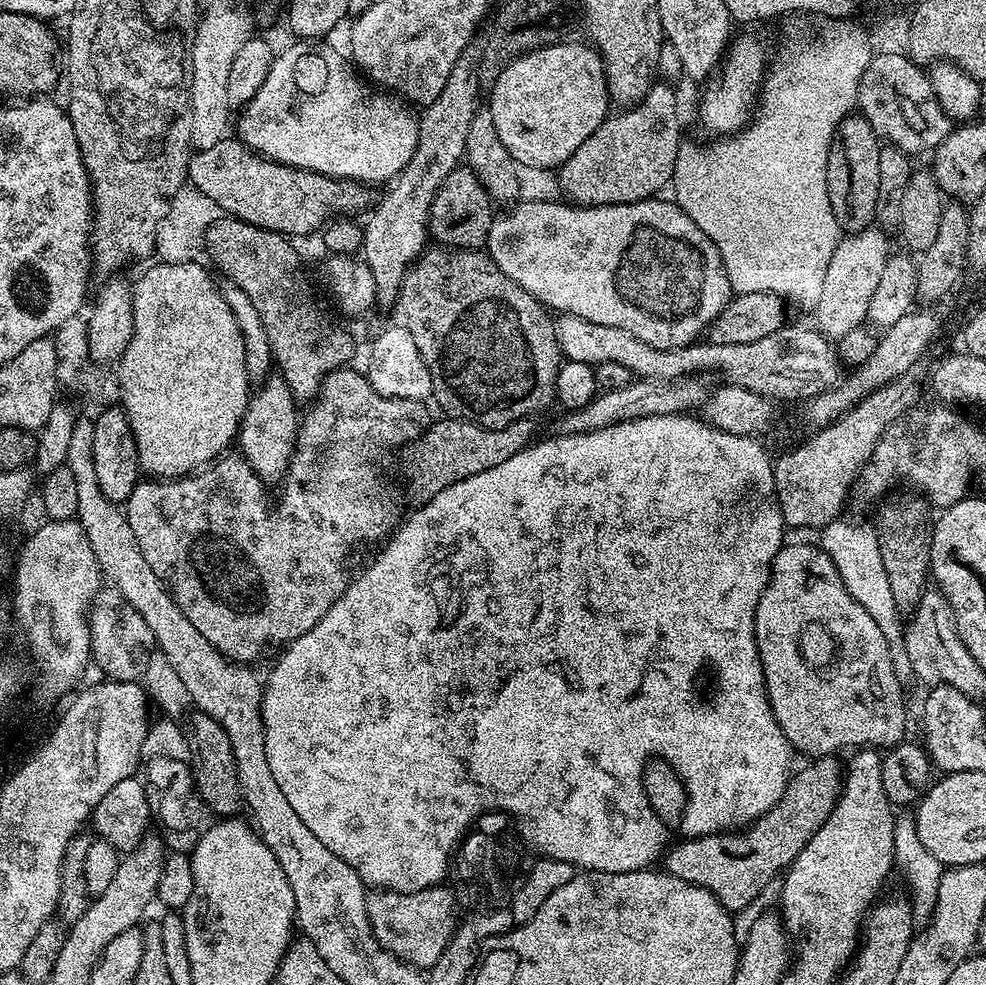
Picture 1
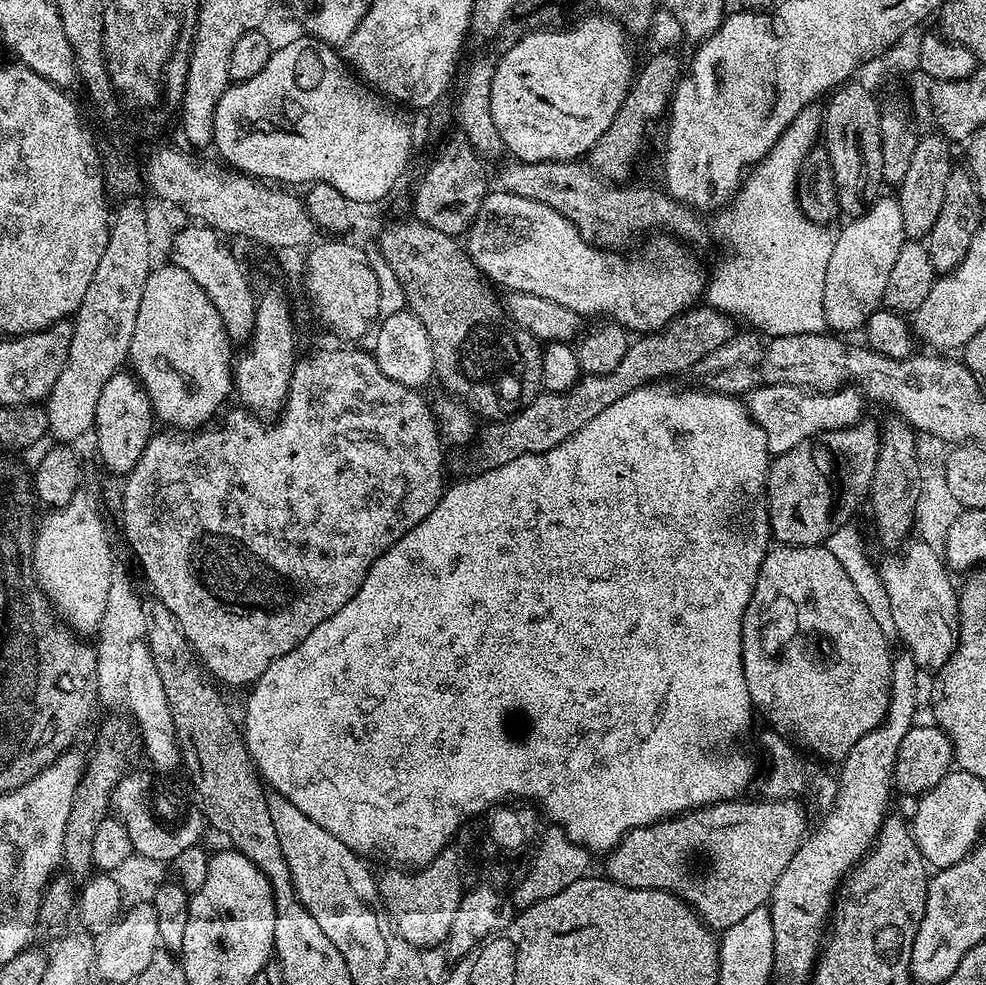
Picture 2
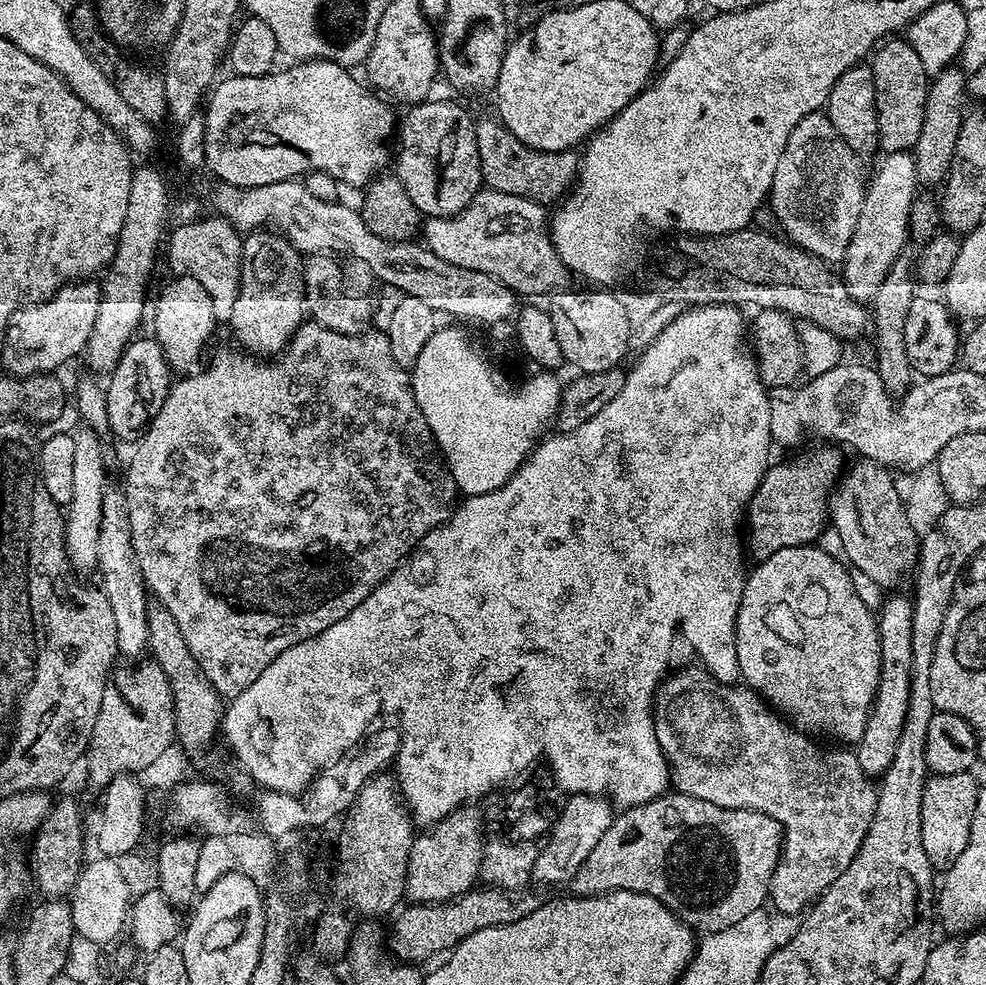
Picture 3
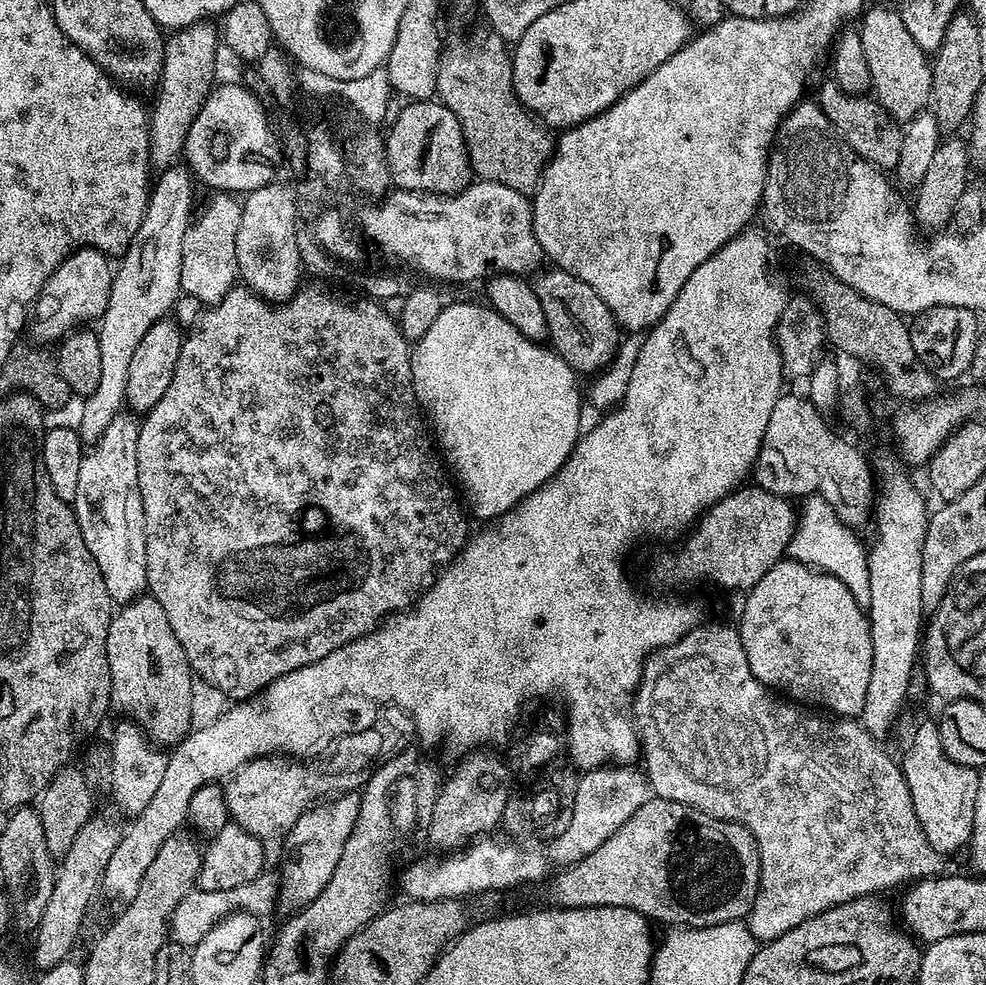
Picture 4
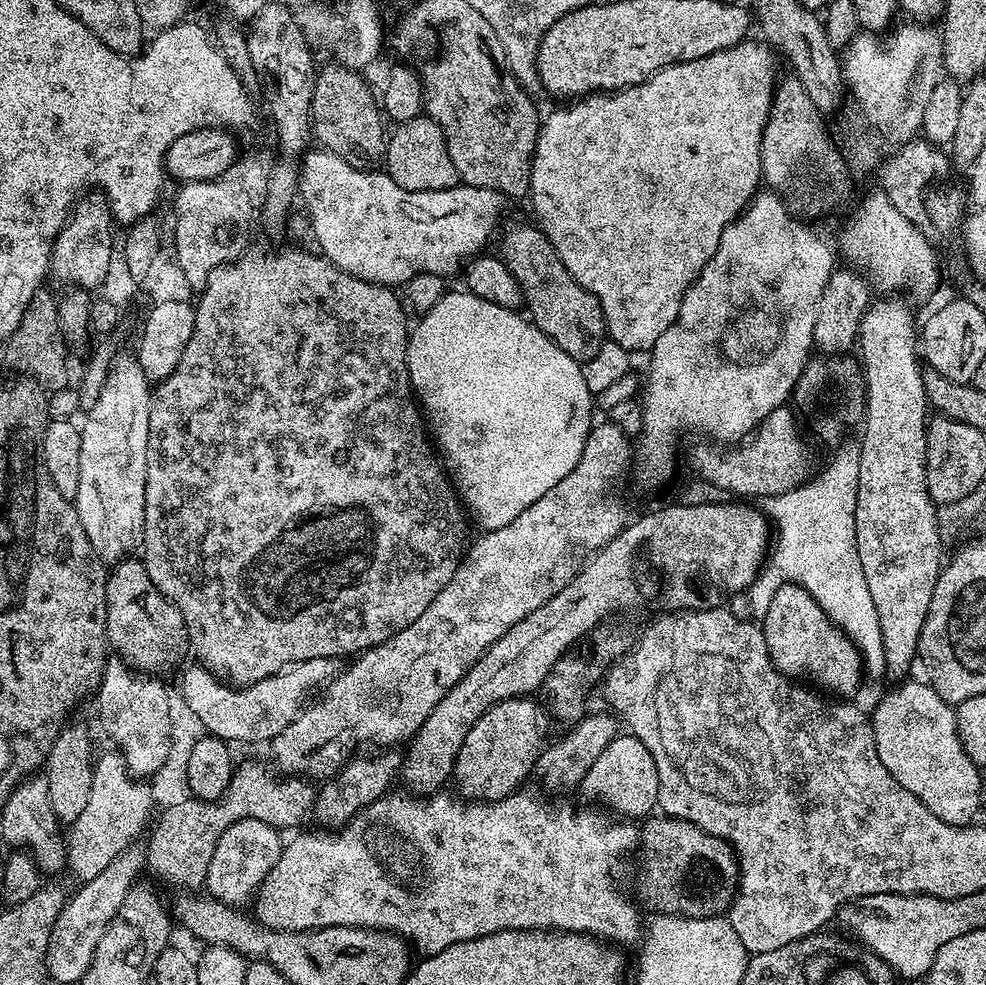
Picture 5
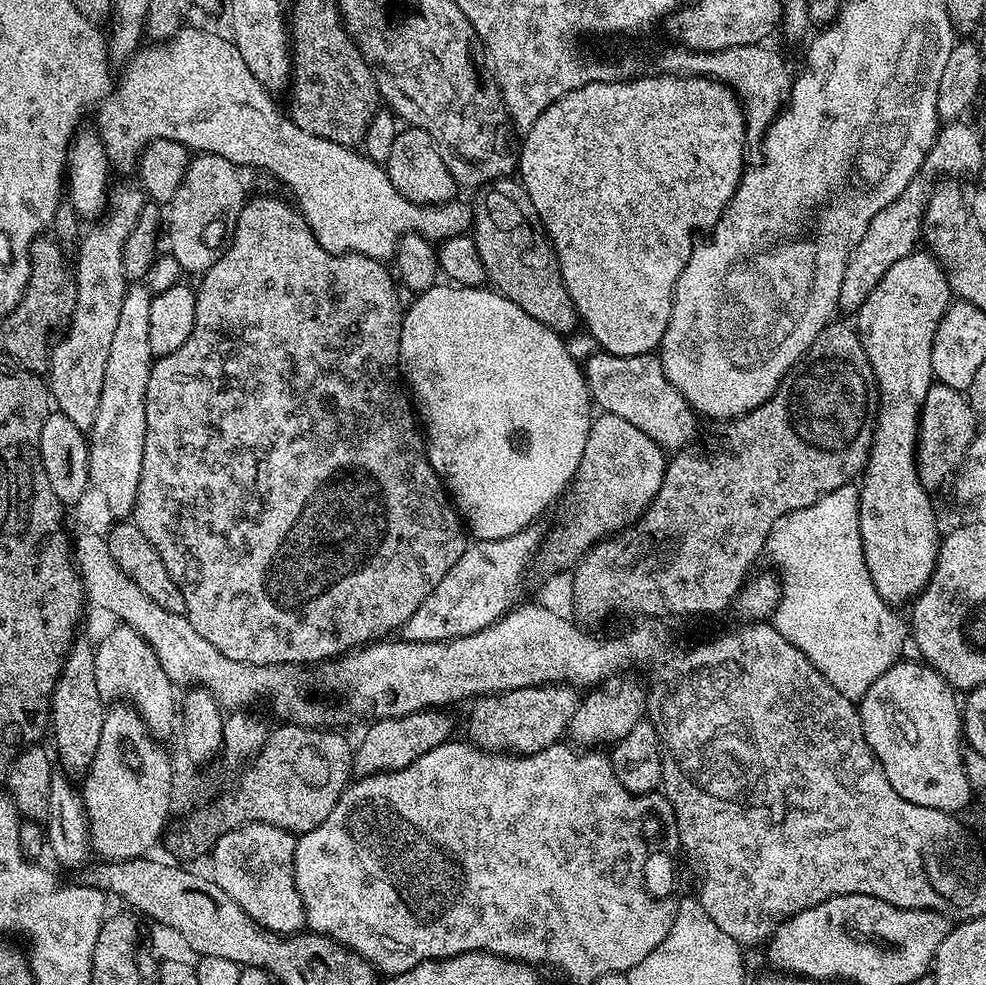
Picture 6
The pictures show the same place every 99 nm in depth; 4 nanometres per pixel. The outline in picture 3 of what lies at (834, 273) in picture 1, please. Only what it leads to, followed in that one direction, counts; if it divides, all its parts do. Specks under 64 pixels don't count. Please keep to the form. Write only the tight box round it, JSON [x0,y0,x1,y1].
[842,151,918,302]

